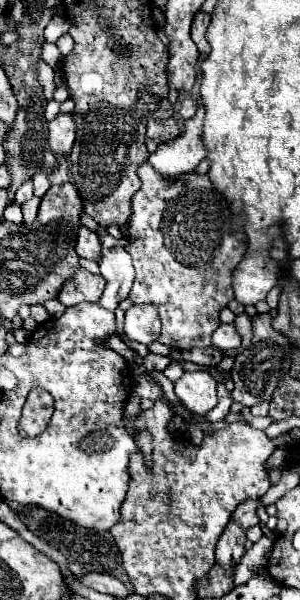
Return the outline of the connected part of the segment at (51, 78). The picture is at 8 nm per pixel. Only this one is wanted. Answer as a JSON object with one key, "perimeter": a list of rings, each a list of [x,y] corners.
{"perimeter":[[[39,63],[39,81],[41,81],[41,85],[45,87],[45,97],[47,97],[47,101],[51,101],[57,85],[55,85],[55,73],[53,73],[53,69],[51,69],[47,63]]]}

